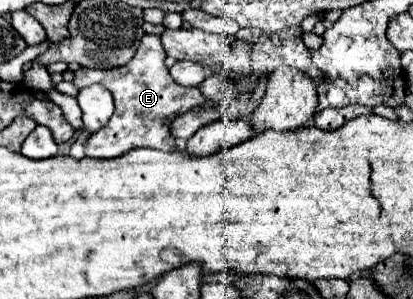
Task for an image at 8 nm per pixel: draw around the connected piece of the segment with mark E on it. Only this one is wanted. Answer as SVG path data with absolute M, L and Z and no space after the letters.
M144 34L136 56L126 66L110 70L80 68L74 72L72 84L76 88L102 84L114 96L116 110L112 118L104 128L86 140L86 156L90 158L116 158L136 146L172 152L176 148L176 140L170 136L170 122L174 116L180 116L182 112L206 102L196 86L180 86L174 82L166 66L166 52L160 44L160 38L152 34Z

